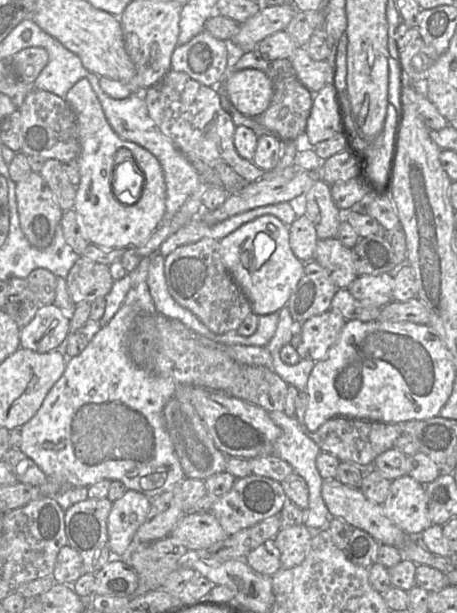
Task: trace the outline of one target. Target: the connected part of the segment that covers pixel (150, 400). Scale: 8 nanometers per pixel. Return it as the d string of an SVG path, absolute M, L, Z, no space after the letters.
M150 256L141 258L137 268L131 272L132 286L118 312L108 324L93 329L90 342L79 355L67 359L63 375L51 388L34 417L21 427L22 443L19 449L39 466L48 477L48 480L62 481L68 486L63 492L53 497L64 510L67 510L75 503L88 499L88 487L101 480L118 480L122 482L127 489L140 492L152 500L161 493L172 491L177 484L186 479L164 419L164 407L174 396L179 384L171 377L154 374L137 365L130 355L130 341L135 330L136 318L140 315L158 313L147 283L150 262Z

